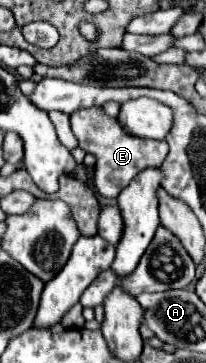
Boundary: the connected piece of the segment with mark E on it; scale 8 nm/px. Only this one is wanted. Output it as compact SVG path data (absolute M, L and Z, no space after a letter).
M102 106L76 110L74 114L70 114L70 124L72 124L74 136L78 138L78 146L84 152L90 152L96 156L94 190L98 196L104 196L104 198L118 198L122 188L126 188L126 184L130 184L130 180L138 172L150 166L160 166L168 156L168 144L164 140L158 142L158 140L138 138L138 136L124 132L118 118L106 116Z

